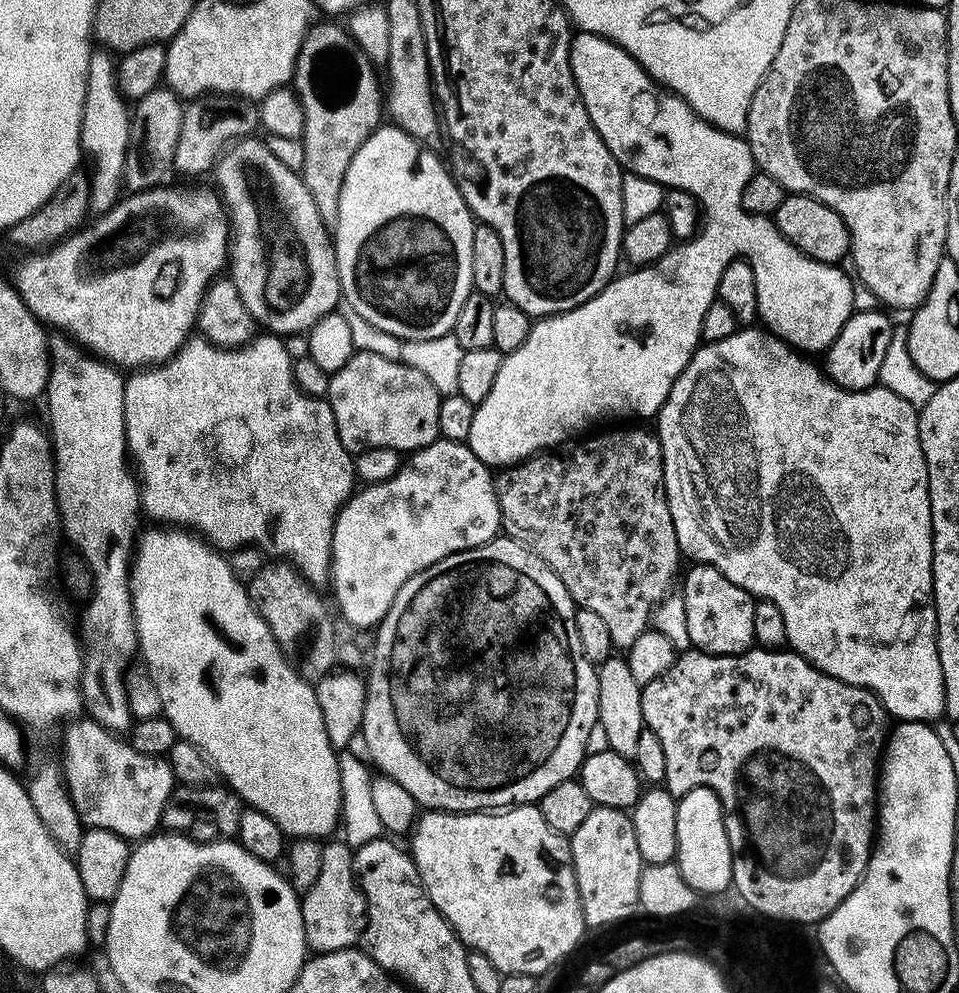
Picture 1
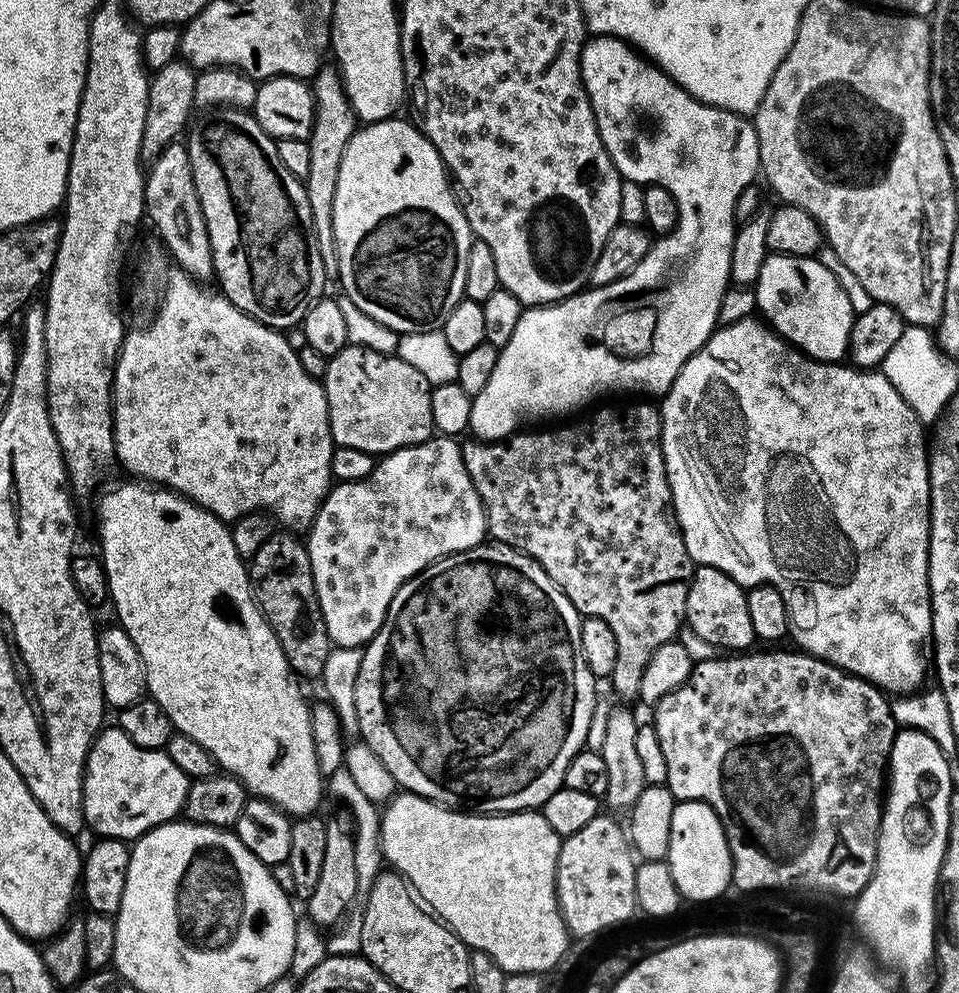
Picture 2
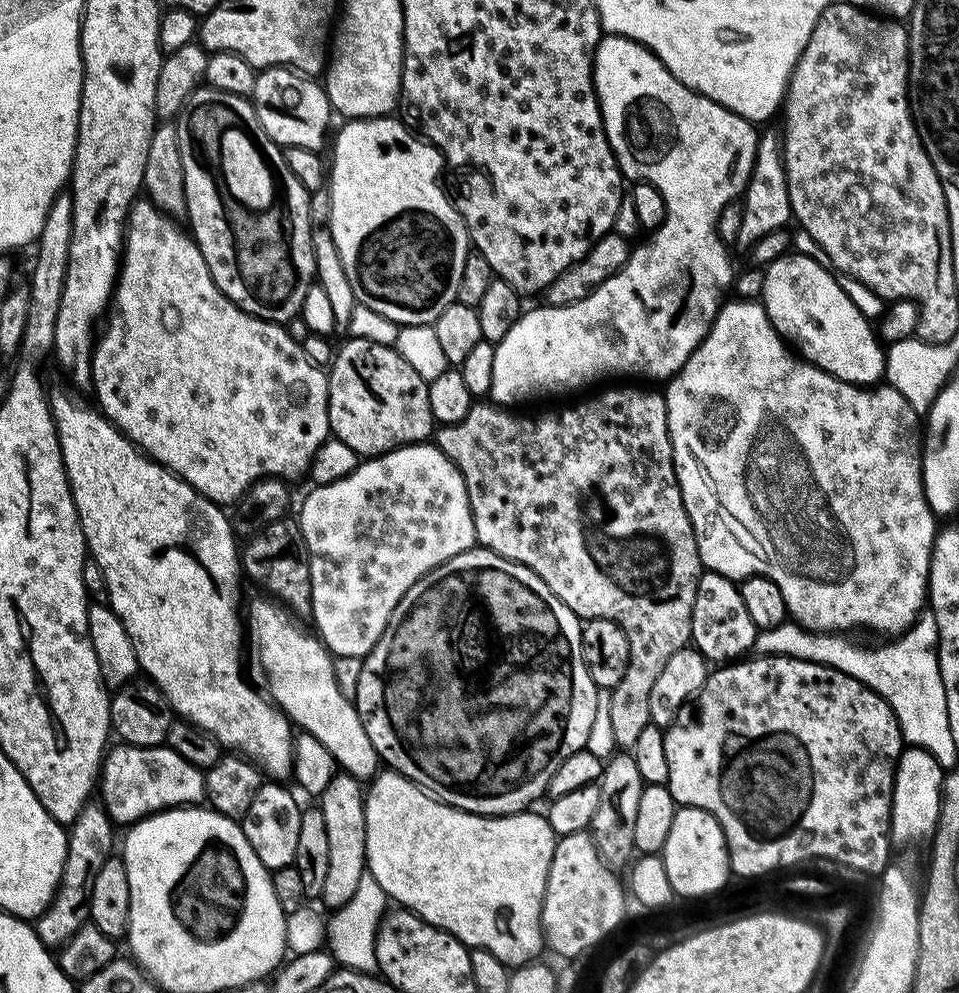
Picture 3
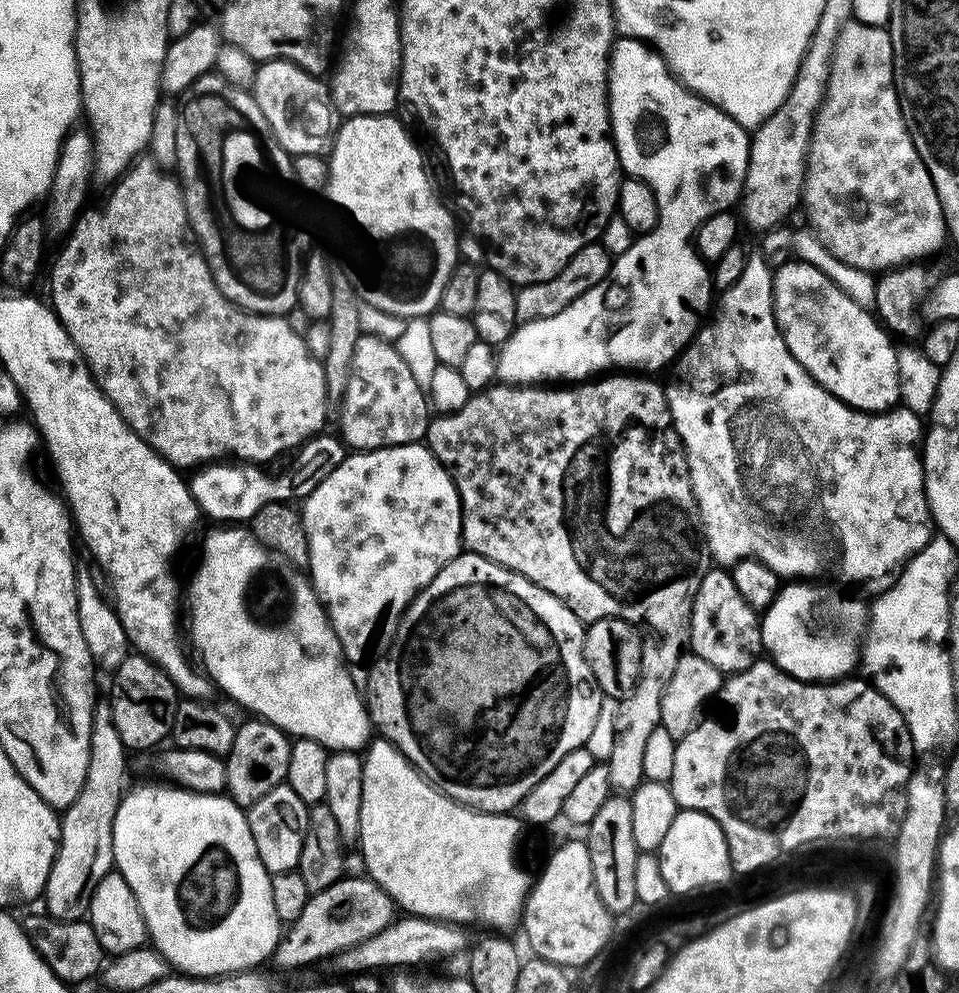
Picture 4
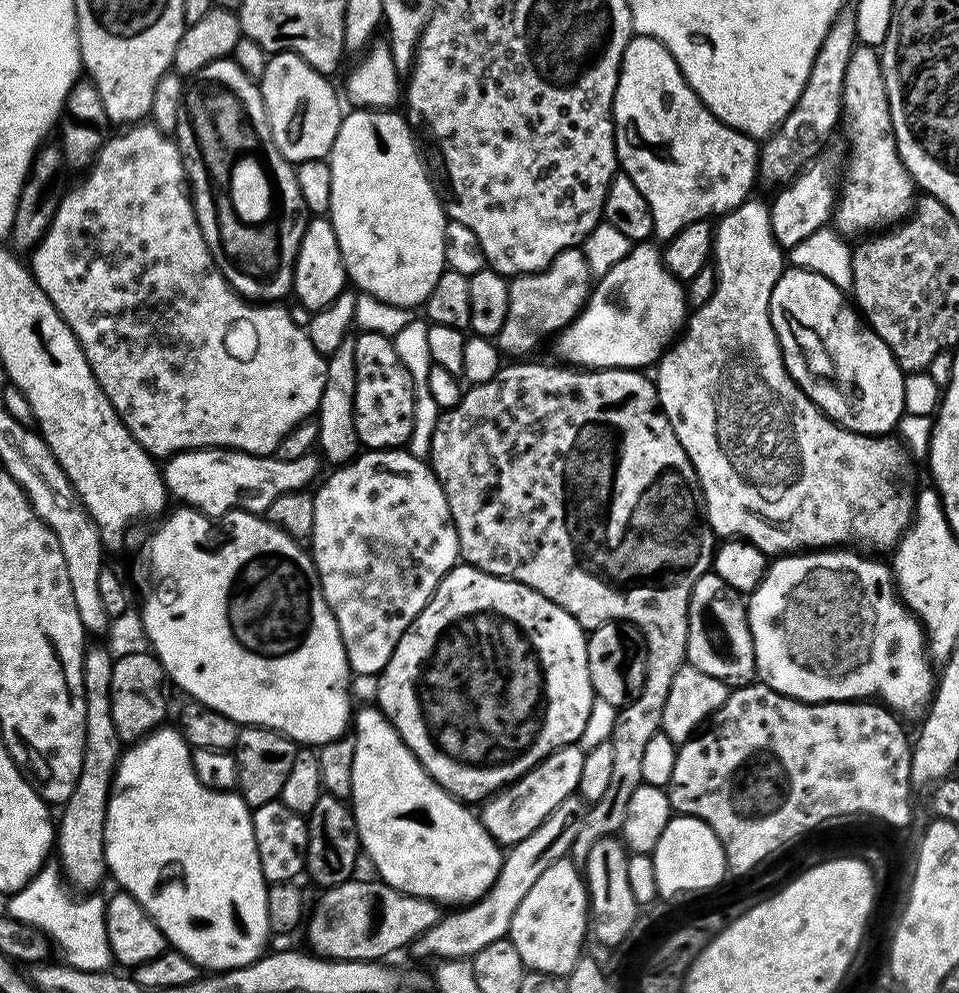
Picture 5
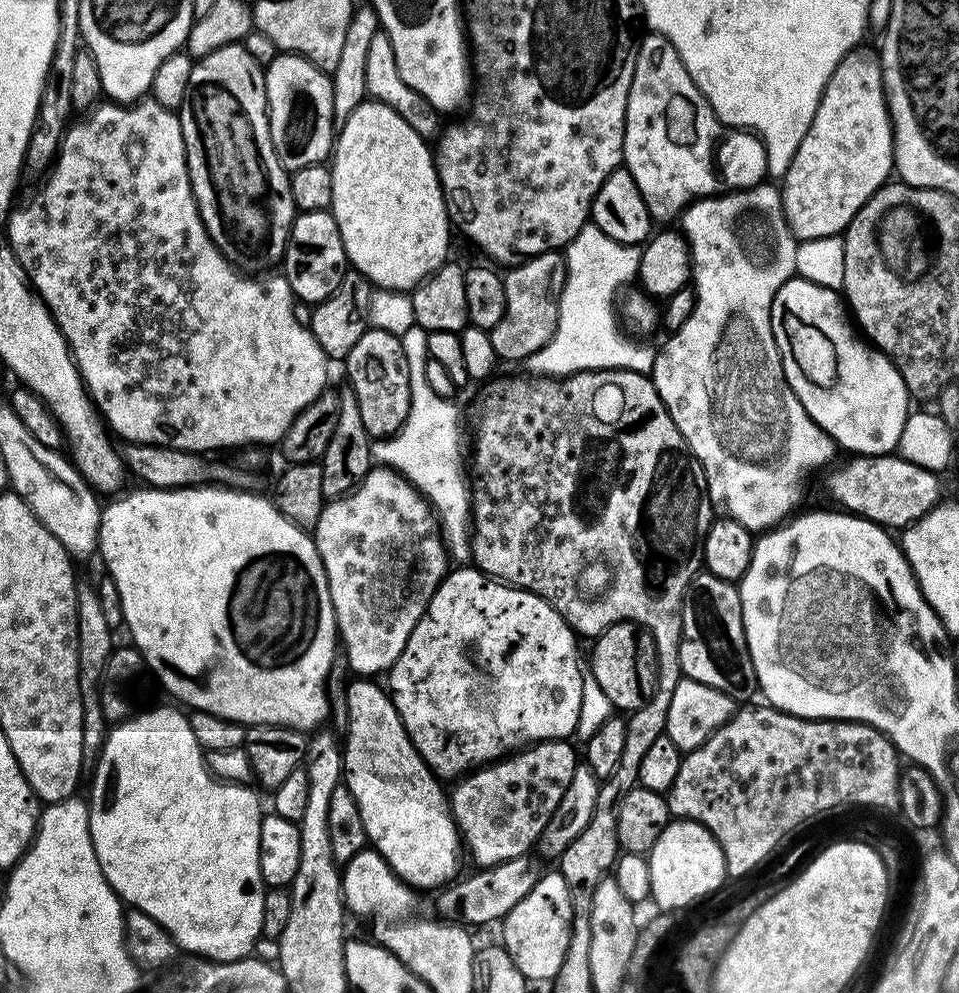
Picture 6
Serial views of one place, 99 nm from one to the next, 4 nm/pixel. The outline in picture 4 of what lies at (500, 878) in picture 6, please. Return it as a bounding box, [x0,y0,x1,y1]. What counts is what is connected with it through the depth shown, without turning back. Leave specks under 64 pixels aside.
[270,875,397,972]

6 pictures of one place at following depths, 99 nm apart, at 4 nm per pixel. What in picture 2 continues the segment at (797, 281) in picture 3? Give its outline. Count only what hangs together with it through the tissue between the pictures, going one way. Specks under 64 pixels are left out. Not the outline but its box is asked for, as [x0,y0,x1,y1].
[754,255,854,362]

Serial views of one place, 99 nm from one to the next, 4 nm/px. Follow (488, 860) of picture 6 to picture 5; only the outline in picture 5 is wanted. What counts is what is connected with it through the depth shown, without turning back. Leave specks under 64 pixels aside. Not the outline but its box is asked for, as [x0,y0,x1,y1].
[478,743,585,846]

